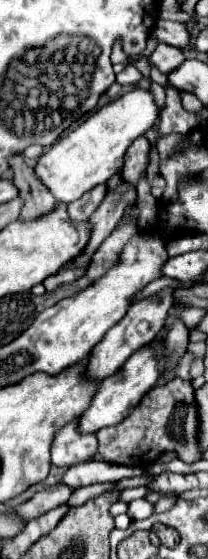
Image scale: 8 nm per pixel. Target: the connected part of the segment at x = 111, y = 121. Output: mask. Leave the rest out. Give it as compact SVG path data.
M131 90L121 98L109 102L107 106L99 108L91 114L81 126L77 126L71 134L55 142L35 164L37 180L59 200L59 202L73 202L81 198L87 190L105 184L113 174L123 168L123 156L129 144L145 134L155 118L159 116L159 108L153 102L149 90Z

